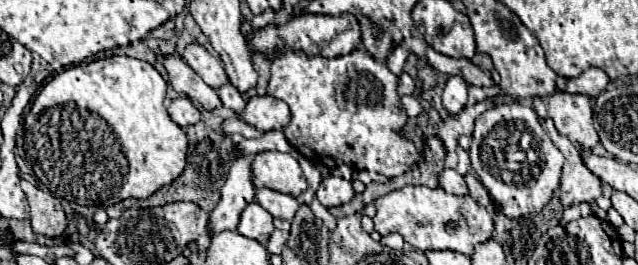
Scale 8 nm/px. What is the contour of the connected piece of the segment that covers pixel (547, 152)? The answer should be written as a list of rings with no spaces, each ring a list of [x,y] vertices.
[[[500,103],[476,119],[470,145],[470,161],[482,185],[506,217],[522,217],[540,211],[560,187],[564,155],[554,147],[530,105]]]

